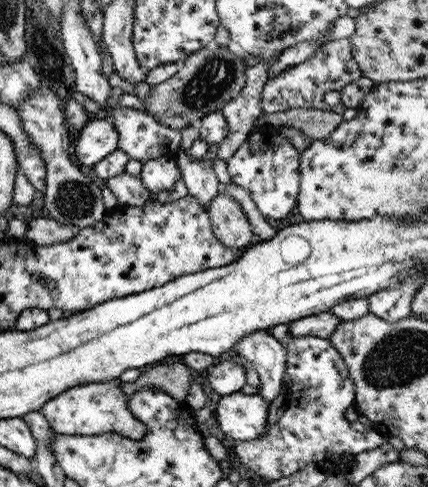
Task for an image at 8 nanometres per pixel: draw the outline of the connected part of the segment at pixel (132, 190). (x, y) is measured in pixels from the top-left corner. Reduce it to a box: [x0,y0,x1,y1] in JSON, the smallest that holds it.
[104,171,153,207]

